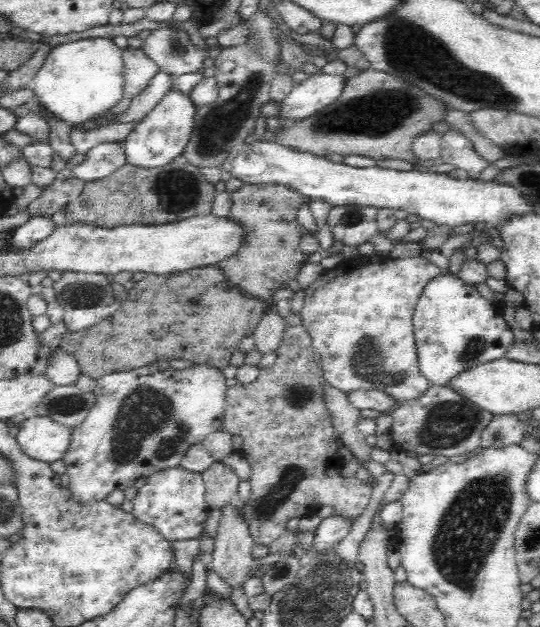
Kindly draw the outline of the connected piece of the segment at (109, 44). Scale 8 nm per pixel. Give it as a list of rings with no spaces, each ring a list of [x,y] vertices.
[[[95,37],[63,43],[50,50],[47,60],[31,82],[45,112],[74,127],[110,117],[109,108],[123,94],[123,51],[113,39]]]

